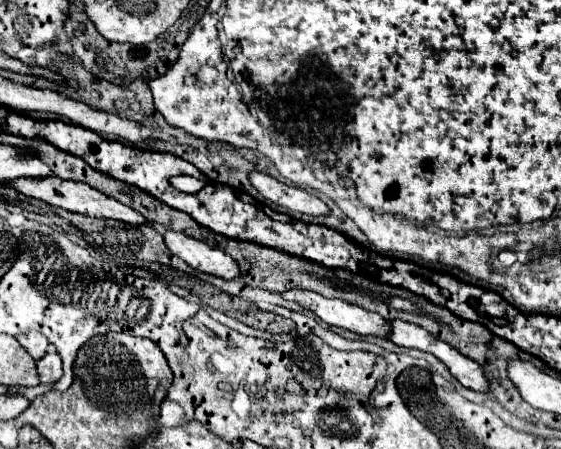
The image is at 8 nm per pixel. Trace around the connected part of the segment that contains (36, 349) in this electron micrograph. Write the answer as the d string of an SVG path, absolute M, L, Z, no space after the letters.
M30 330L30 332L26 332L26 334L20 334L18 338L16 338L20 344L22 344L22 348L34 358L34 360L40 360L44 354L46 354L46 348L48 348L48 340L46 340L46 336L42 336L40 332L36 332L36 330Z

